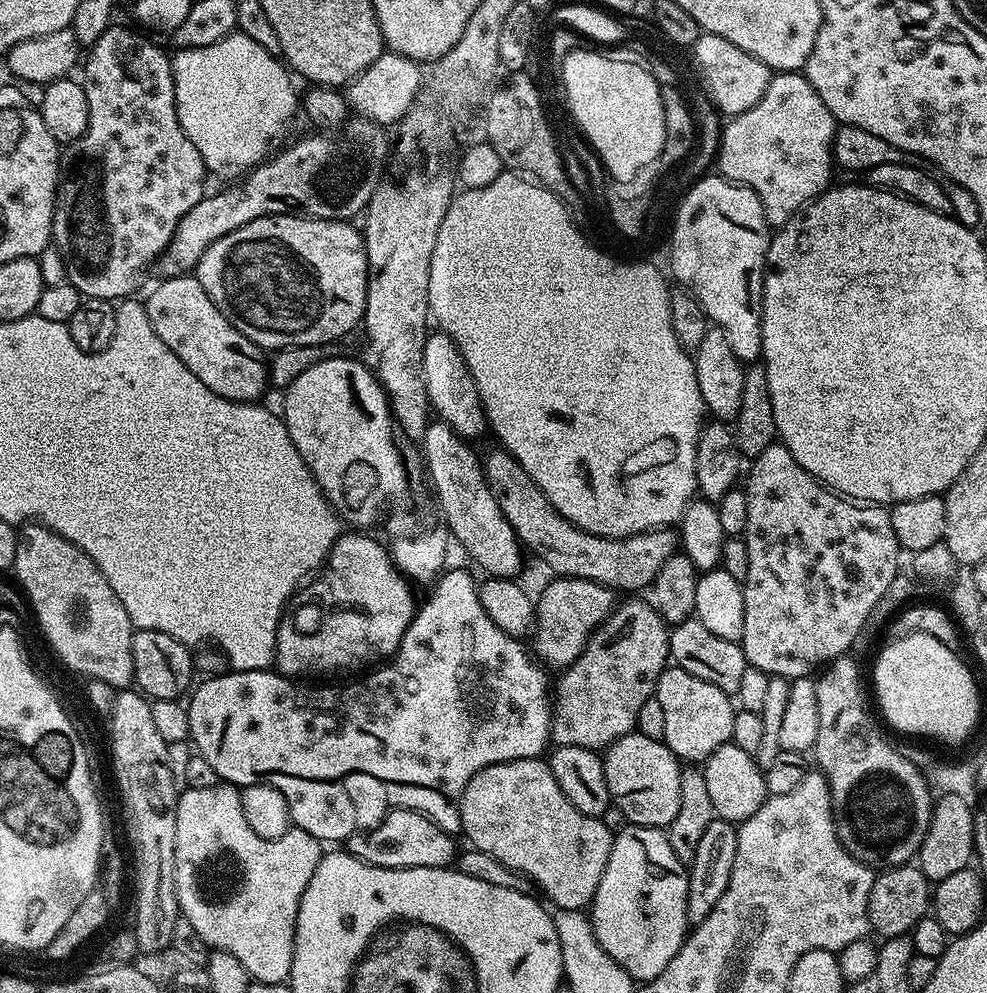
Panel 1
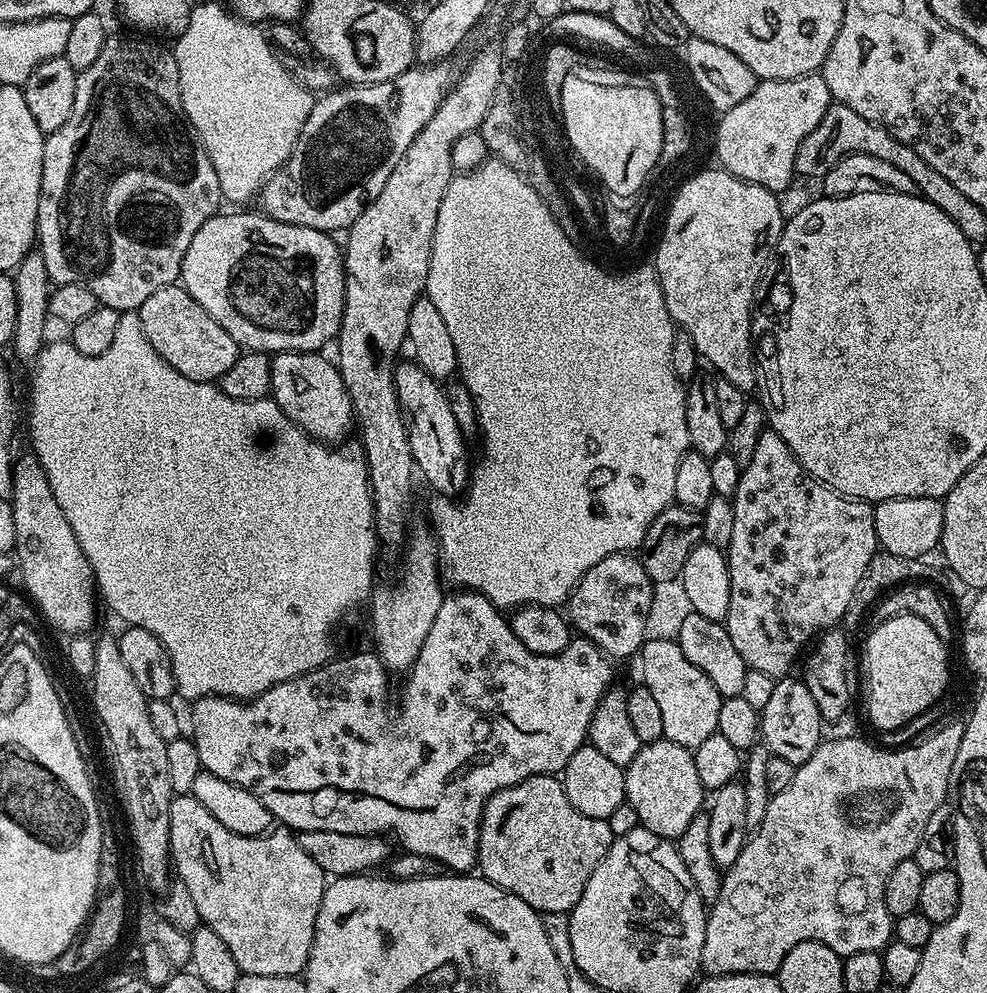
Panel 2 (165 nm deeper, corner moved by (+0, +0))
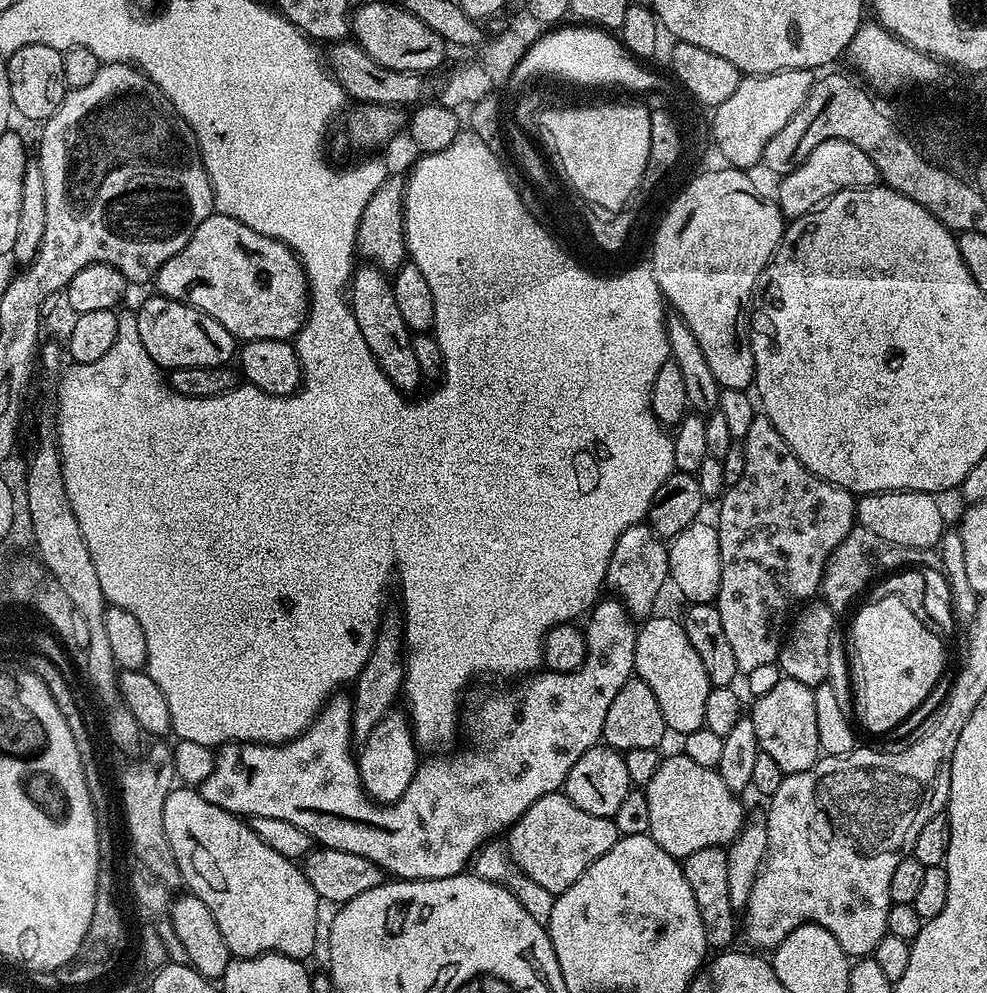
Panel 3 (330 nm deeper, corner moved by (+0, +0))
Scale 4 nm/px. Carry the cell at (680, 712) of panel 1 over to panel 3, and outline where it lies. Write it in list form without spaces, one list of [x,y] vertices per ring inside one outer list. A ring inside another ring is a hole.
[[[652,614],[637,627],[634,672],[639,680],[650,686],[669,733],[677,732],[683,737],[704,727],[706,698],[713,687],[706,666],[702,666],[694,646],[690,646],[690,638],[686,638],[683,623],[677,617],[675,620],[672,616]]]

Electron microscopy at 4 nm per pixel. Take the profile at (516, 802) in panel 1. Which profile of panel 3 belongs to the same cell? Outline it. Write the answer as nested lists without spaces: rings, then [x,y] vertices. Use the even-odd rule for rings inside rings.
[[[563,791],[538,798],[538,802],[534,802],[534,806],[530,806],[530,810],[526,810],[526,814],[519,816],[515,824],[507,829],[507,836],[508,858],[515,871],[554,894],[574,886],[584,871],[621,838],[613,817],[595,816],[586,814],[586,810],[578,810],[578,806],[574,806]]]

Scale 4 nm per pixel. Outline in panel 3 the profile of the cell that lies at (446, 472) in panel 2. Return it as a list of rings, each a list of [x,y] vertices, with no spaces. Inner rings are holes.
[[[364,262],[353,271],[346,289],[346,299],[354,314],[354,322],[358,322],[358,330],[362,330],[362,338],[366,338],[366,346],[370,346],[370,354],[378,362],[378,366],[390,378],[394,387],[405,393],[412,394],[422,383],[418,370],[418,361],[414,359],[412,336],[402,322],[402,313],[394,302],[394,290],[391,279],[380,268]]]

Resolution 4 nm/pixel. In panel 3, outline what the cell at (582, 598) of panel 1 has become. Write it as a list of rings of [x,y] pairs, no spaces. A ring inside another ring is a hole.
[[[641,522],[628,527],[625,534],[618,538],[607,567],[605,587],[612,590],[624,605],[630,616],[644,618],[653,613],[653,608],[664,584],[669,581],[669,556],[667,543],[651,526]]]

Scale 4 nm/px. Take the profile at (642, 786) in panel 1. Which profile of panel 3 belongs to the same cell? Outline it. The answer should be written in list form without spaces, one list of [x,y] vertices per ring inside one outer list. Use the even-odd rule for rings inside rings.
[[[683,754],[665,755],[654,778],[644,788],[650,809],[650,826],[647,835],[666,854],[683,858],[694,854],[694,850],[719,848],[732,843],[746,819],[746,811],[740,805],[741,797],[722,782],[714,768],[698,766]]]

